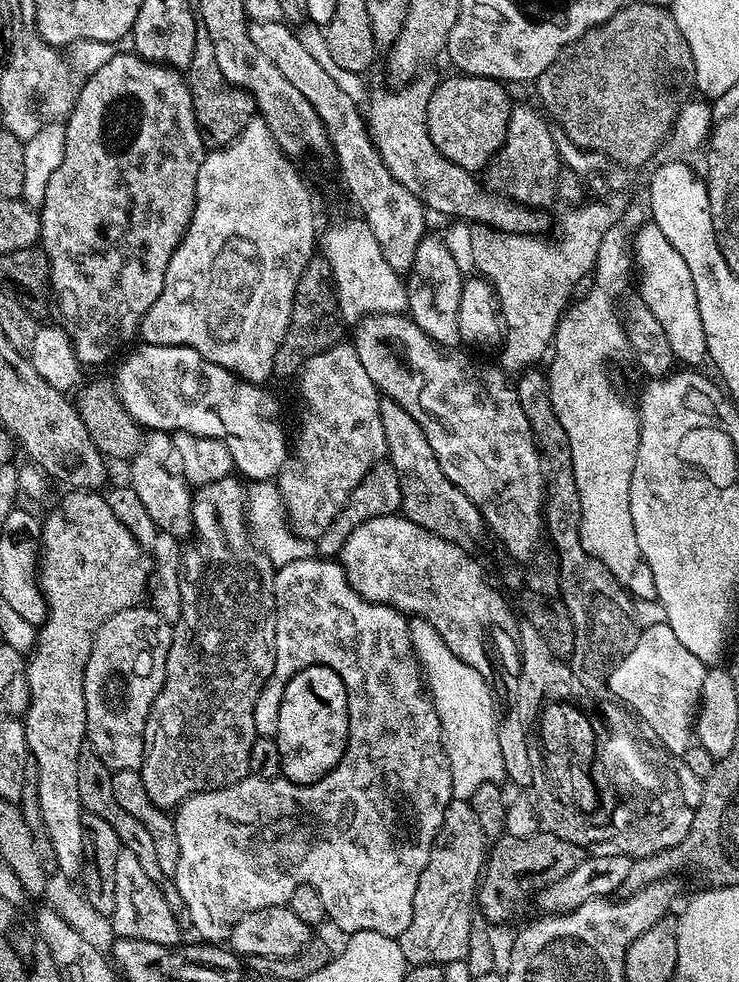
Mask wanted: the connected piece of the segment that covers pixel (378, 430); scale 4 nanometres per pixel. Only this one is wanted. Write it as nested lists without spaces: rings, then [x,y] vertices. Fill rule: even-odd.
[[[352,342],[338,343],[310,358],[295,384],[296,396],[300,399],[300,425],[296,428],[296,436],[294,432],[291,437],[290,455],[280,471],[278,487],[288,511],[289,524],[303,540],[314,542],[326,534],[326,526],[330,526],[342,506],[346,506],[354,486],[358,486],[368,471],[388,455],[386,430],[382,428],[380,417],[382,396],[374,382],[370,382],[370,374],[366,374],[362,361],[358,359],[356,345]]]

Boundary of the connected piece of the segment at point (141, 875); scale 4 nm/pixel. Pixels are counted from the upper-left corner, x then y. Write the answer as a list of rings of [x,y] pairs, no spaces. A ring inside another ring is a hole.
[[[121,847],[118,863],[114,866],[114,910],[110,923],[117,937],[142,939],[168,947],[177,945],[182,940],[182,925],[170,910],[160,884],[148,873],[145,861],[140,860],[134,850],[126,847]]]

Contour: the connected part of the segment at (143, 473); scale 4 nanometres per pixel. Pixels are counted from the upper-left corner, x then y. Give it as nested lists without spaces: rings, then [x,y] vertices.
[[[149,431],[141,439],[140,449],[130,461],[132,480],[130,486],[142,498],[146,514],[154,518],[157,529],[169,532],[177,538],[191,537],[192,531],[192,494],[193,489],[182,474],[182,454],[174,446],[171,435],[166,432]]]

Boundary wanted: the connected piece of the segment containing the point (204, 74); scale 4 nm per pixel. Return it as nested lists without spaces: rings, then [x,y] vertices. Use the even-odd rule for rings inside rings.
[[[203,26],[197,27],[194,38],[194,55],[190,57],[190,66],[186,69],[188,89],[192,95],[192,105],[196,115],[196,125],[205,149],[215,150],[233,144],[242,134],[254,112],[252,95],[238,86],[234,86],[218,70],[218,58],[214,58],[214,42],[206,34]]]

